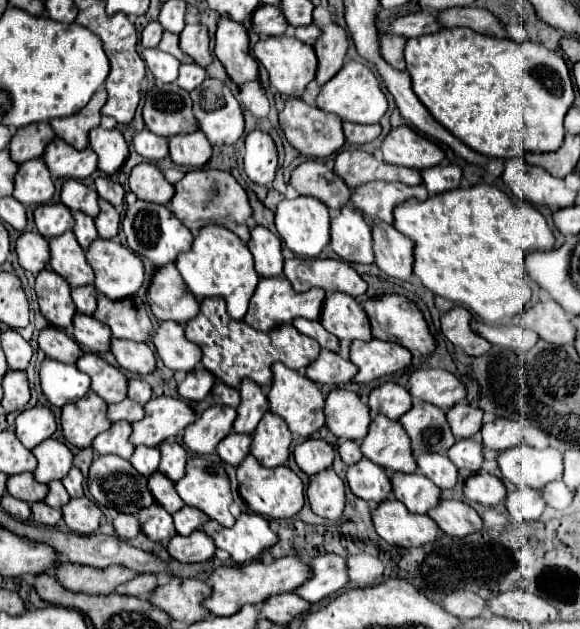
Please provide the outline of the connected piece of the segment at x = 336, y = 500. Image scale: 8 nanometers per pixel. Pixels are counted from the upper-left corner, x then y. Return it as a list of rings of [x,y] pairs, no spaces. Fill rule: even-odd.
[[[325,469],[309,479],[311,511],[325,519],[339,519],[345,509],[345,485],[333,469]]]

